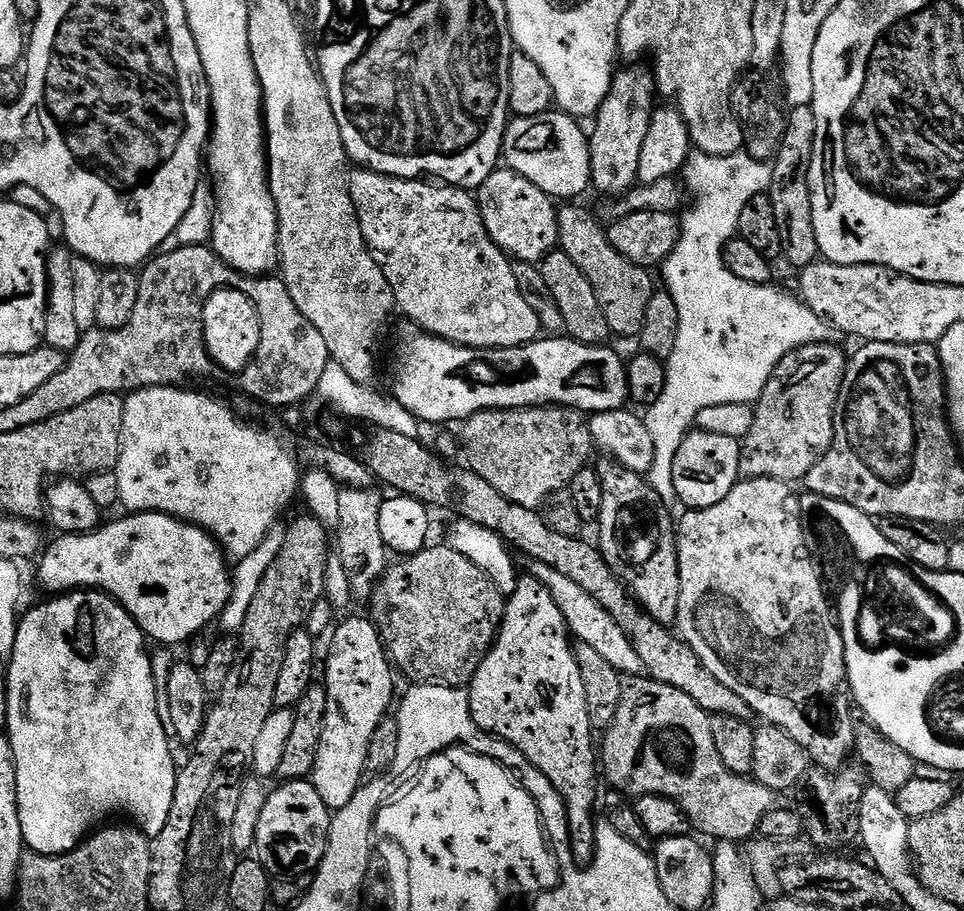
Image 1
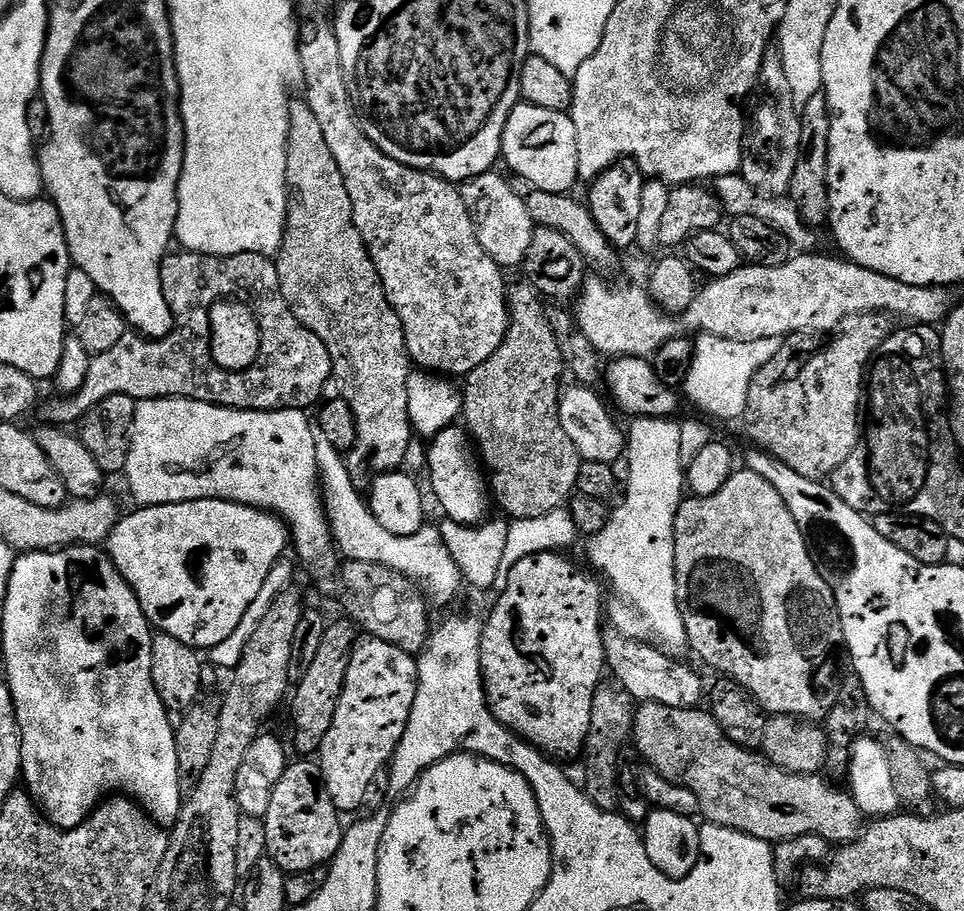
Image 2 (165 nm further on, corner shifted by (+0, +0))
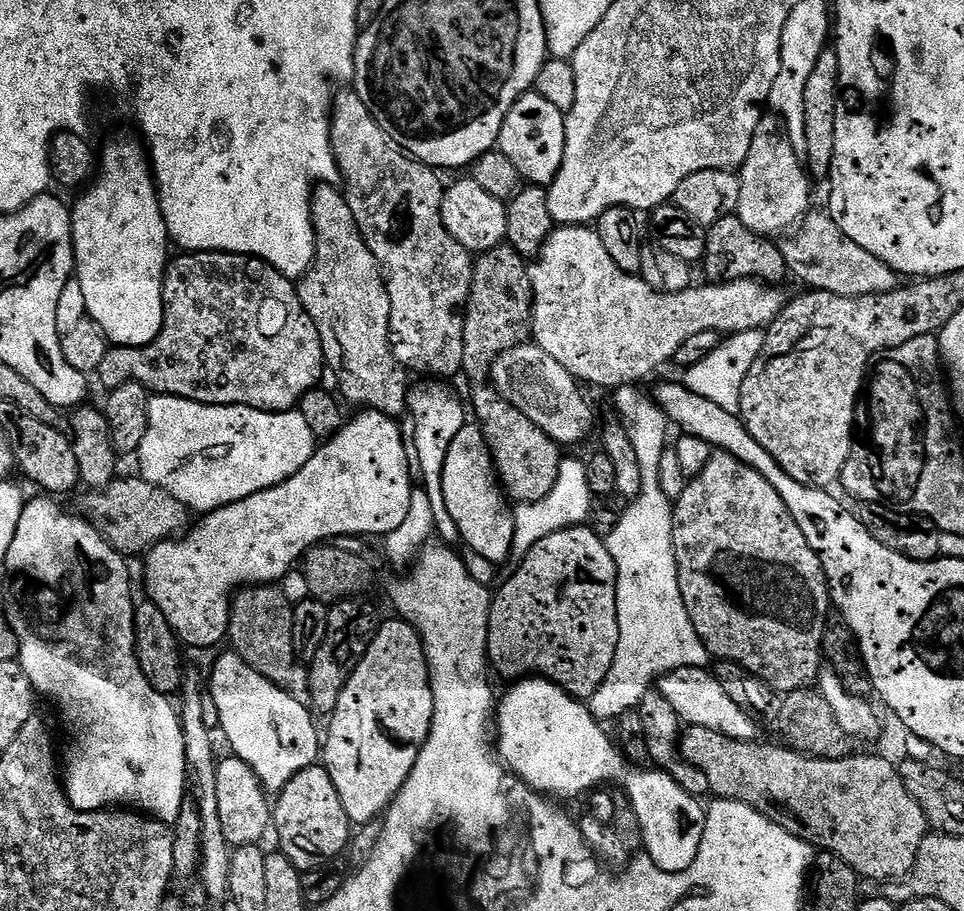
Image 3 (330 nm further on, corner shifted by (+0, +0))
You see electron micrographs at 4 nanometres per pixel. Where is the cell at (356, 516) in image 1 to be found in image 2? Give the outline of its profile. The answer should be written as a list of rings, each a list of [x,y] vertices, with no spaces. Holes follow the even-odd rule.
[[[293,99],[290,103],[290,134],[288,135],[288,191],[290,199],[288,202],[288,225],[284,228],[284,245],[280,248],[278,259],[276,260],[276,269],[280,275],[280,289],[290,306],[290,310],[330,350],[332,359],[332,374],[335,383],[340,383],[342,398],[350,406],[350,410],[356,419],[356,446],[351,452],[347,453],[348,469],[350,478],[354,478],[354,486],[358,490],[371,489],[373,480],[377,476],[385,476],[388,472],[397,471],[400,463],[406,455],[406,448],[414,439],[414,431],[411,422],[411,416],[408,413],[407,402],[407,380],[414,371],[412,359],[408,357],[408,347],[406,338],[402,330],[402,322],[398,314],[392,309],[392,304],[388,300],[388,295],[384,289],[384,283],[380,281],[378,270],[374,266],[372,256],[368,253],[368,244],[362,238],[358,226],[354,222],[354,210],[350,202],[350,194],[346,190],[346,182],[342,178],[342,170],[338,170],[338,162],[334,162],[334,154],[330,154],[330,146],[326,146],[326,138],[322,134],[322,126],[318,123],[318,118],[314,118],[314,110],[303,100]]]

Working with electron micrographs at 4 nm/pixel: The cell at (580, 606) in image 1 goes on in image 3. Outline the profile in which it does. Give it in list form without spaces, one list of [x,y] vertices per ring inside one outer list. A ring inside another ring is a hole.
[[[707,667],[679,668],[673,672],[665,672],[659,677],[658,690],[670,706],[674,706],[674,714],[688,726],[702,726],[706,730],[718,730],[726,734],[726,738],[739,740],[756,740],[756,720],[751,711],[734,702],[724,689],[724,685],[716,679]]]

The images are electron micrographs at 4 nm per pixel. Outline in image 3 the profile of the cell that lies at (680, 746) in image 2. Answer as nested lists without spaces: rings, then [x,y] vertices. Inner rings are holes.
[[[688,726],[683,729],[680,737],[680,756],[686,762],[690,762],[690,766],[694,766],[698,770],[702,770],[702,774],[706,774],[706,779],[710,782],[710,793],[713,797],[742,802],[746,806],[758,810],[763,816],[770,818],[790,834],[794,834],[800,840],[812,845],[813,849],[832,852],[838,858],[842,858],[842,862],[851,866],[865,881],[899,882],[912,875],[912,867],[918,858],[918,850],[922,846],[924,837],[929,835],[930,829],[926,814],[922,814],[922,806],[918,806],[918,802],[914,802],[910,790],[906,790],[906,786],[900,777],[899,767],[895,763],[892,765],[890,761],[883,760],[880,756],[855,756],[855,754],[849,754],[837,760],[823,760],[813,756],[804,756],[792,748],[781,746],[779,743],[777,743],[778,745],[760,743],[756,740],[726,738],[726,734],[722,734],[718,730],[706,730],[702,726]]]

